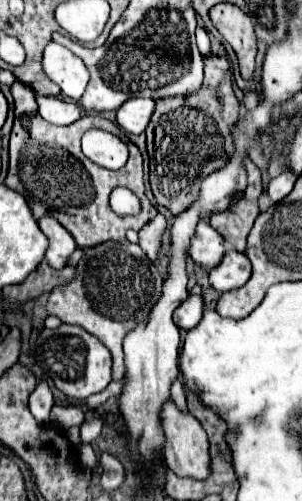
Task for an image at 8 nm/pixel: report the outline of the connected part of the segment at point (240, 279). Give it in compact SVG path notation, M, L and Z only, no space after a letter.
M227 251L221 265L209 271L209 283L217 293L243 287L251 277L251 263L245 253Z

